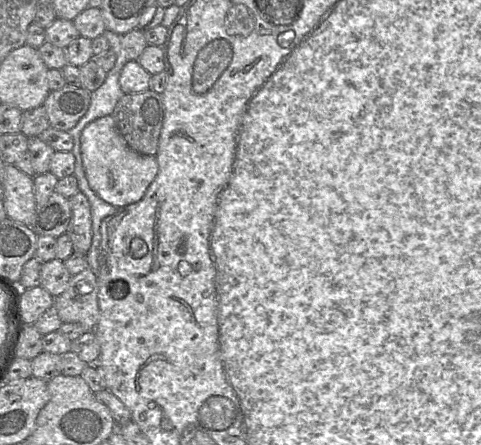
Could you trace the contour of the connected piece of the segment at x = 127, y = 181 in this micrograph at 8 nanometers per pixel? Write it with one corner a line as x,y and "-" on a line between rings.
111,115
97,118
84,127
80,136
80,153
90,188
116,208
124,208
141,200
158,174
156,157
133,151
119,133

